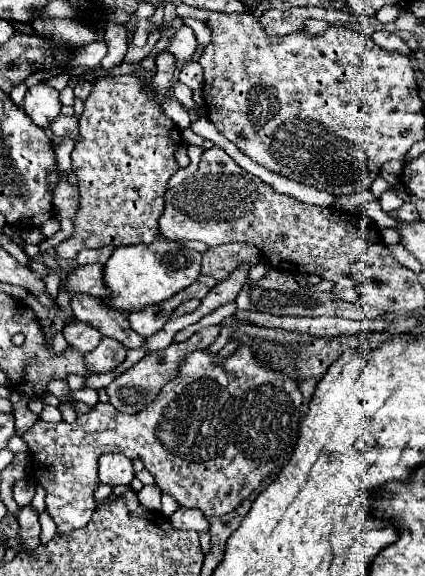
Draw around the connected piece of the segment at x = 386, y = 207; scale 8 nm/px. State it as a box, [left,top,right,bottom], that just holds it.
[381,187,401,217]

